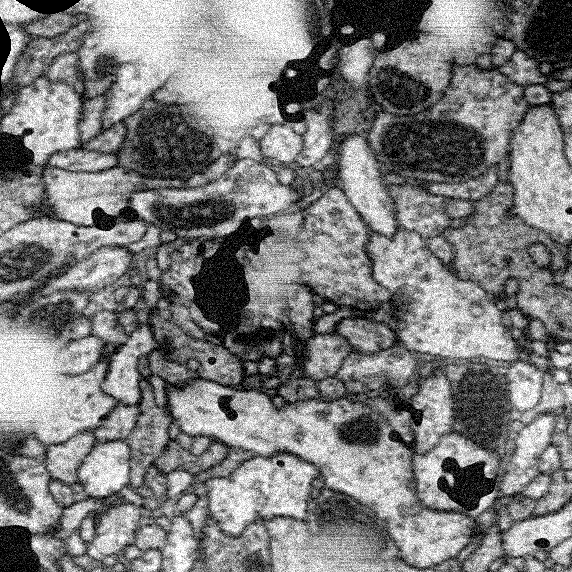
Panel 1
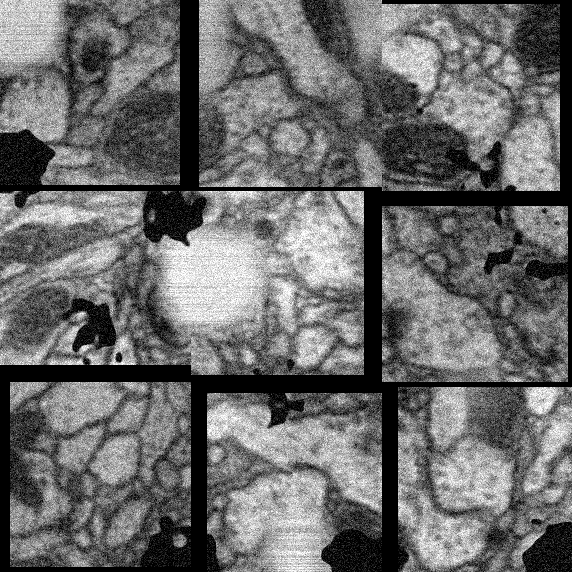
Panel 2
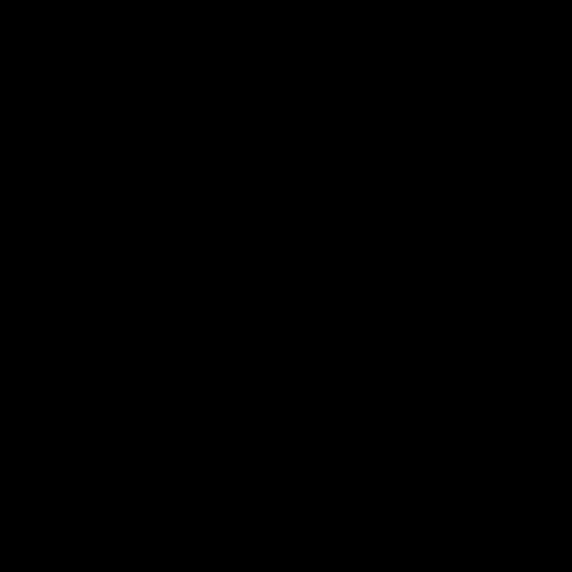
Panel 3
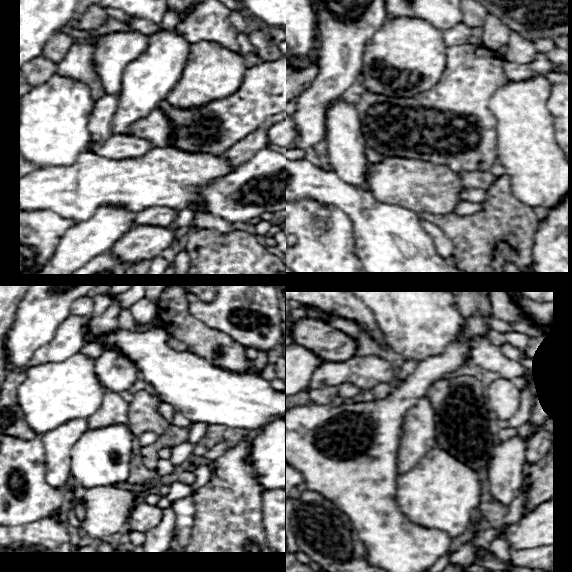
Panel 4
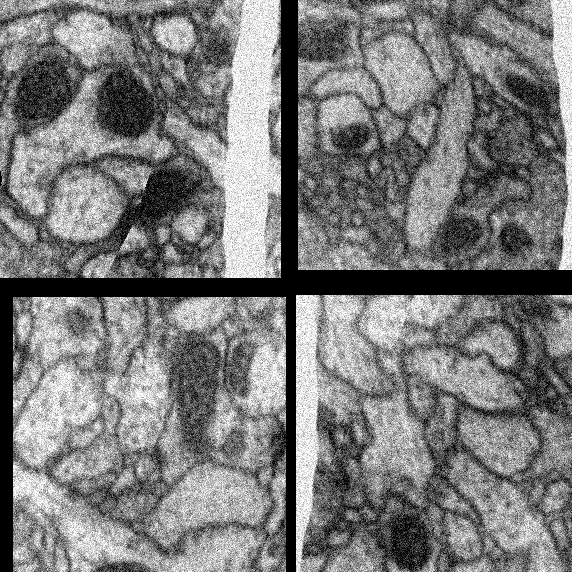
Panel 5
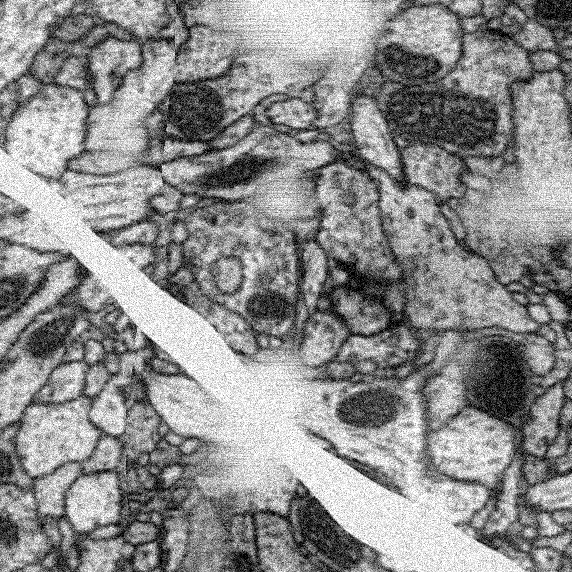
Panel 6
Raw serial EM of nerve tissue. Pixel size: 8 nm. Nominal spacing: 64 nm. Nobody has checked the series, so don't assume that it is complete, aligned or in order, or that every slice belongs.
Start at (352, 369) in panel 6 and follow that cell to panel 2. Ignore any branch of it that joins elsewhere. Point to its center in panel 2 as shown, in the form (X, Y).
(342, 401)

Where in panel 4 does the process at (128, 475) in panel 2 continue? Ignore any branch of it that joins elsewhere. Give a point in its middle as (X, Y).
(101, 458)

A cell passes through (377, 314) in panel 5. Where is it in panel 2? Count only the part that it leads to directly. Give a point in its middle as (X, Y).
(35, 109)

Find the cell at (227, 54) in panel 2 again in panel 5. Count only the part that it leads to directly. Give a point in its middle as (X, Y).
(502, 443)

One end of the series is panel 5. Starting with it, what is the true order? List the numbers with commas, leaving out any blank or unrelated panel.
5, 4, 6, 1, 2

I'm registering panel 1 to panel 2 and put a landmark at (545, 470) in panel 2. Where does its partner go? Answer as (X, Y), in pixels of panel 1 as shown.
(529, 465)

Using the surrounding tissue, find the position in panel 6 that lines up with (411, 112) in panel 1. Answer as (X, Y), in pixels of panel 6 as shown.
(421, 84)

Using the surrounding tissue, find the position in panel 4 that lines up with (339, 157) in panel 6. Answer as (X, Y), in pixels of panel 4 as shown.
(314, 182)

